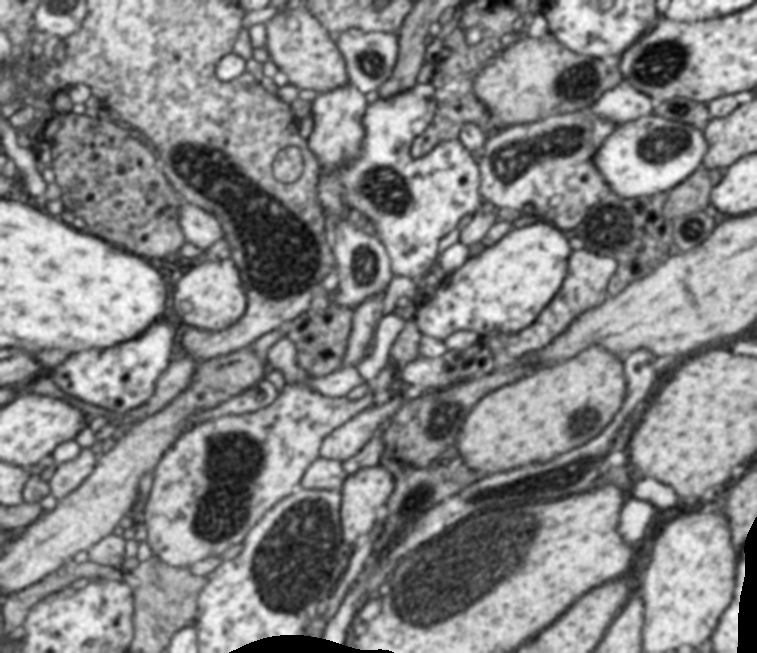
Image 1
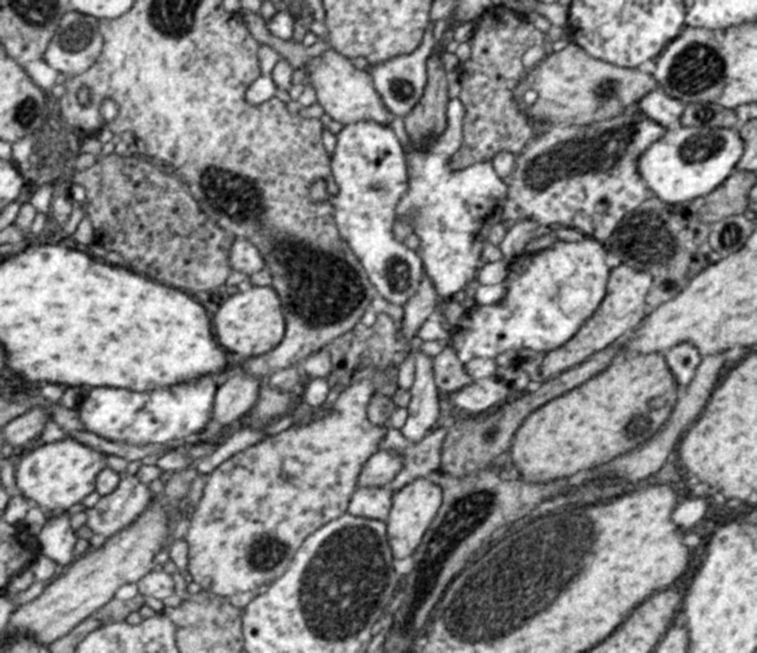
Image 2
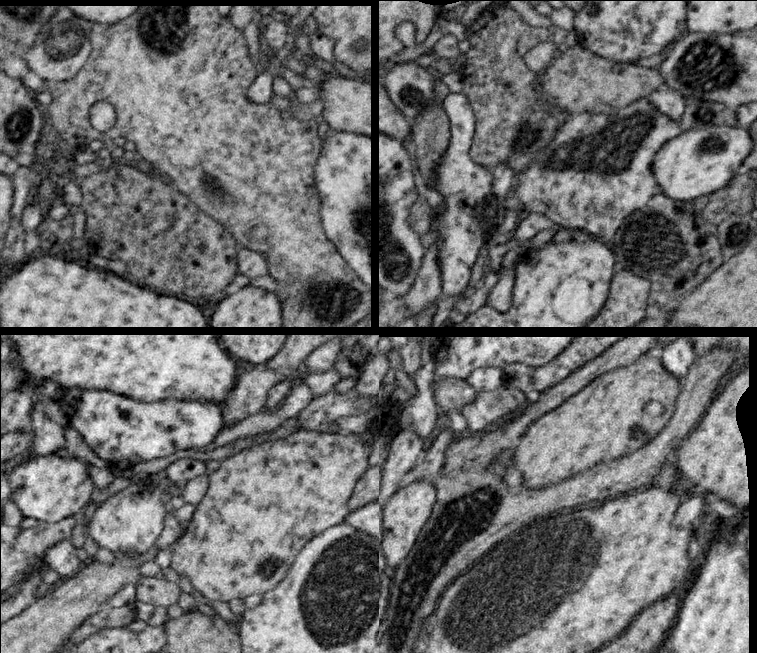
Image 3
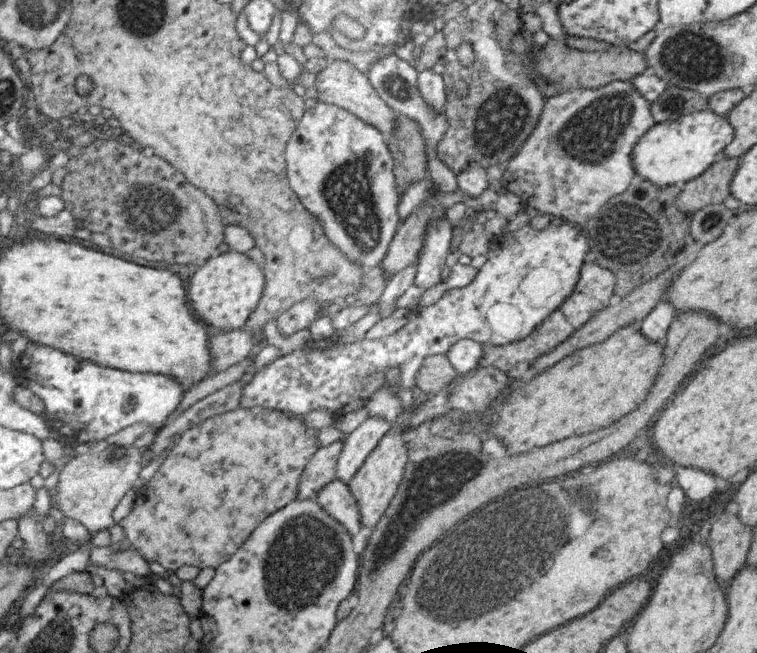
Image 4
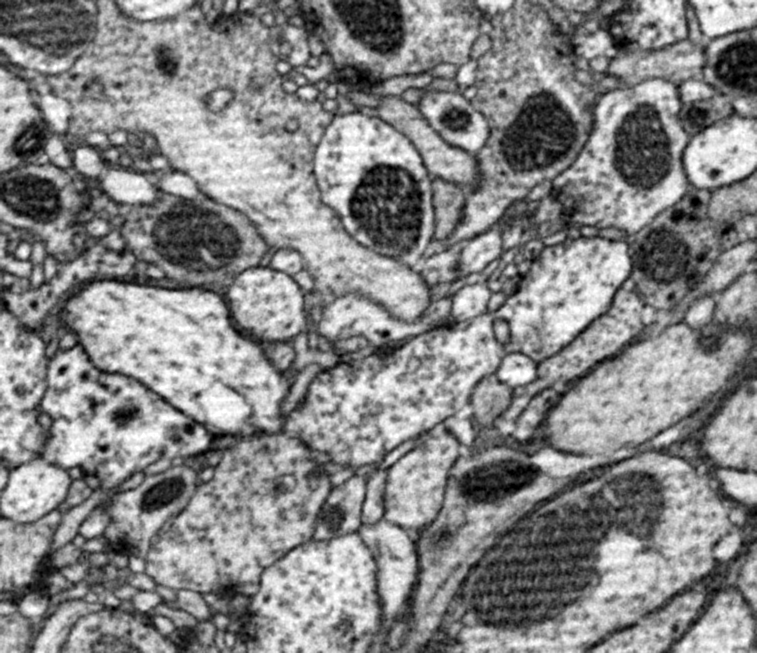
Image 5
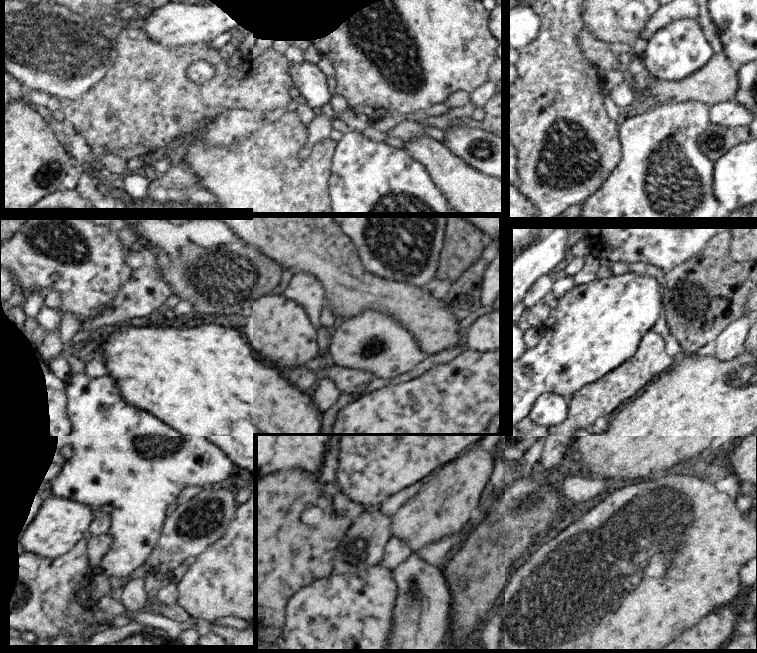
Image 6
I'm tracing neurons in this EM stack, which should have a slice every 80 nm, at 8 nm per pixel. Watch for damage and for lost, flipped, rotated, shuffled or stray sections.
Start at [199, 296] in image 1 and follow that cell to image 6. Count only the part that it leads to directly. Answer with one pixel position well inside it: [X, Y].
[279, 330]

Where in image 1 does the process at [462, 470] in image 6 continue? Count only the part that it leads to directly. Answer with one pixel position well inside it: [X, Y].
[362, 494]

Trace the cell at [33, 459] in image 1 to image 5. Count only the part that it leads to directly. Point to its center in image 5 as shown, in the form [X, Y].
[36, 488]

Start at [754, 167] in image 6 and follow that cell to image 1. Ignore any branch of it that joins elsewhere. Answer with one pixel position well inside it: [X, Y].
[649, 155]

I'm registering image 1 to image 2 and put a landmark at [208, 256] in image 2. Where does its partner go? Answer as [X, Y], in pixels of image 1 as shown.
[176, 225]

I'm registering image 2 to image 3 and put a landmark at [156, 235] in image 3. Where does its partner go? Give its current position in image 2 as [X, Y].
[164, 229]

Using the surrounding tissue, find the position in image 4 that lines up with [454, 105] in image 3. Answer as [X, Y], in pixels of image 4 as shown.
[425, 88]

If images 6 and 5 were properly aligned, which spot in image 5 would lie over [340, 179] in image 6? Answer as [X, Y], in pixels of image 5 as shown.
[329, 152]

